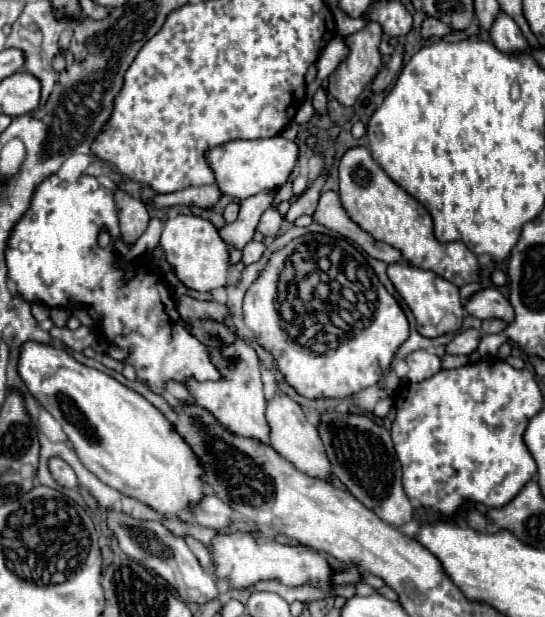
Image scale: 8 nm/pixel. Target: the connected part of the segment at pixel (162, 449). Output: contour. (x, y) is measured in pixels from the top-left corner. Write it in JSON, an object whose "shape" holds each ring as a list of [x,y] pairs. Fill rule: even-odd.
{"shape":[[[27,341],[21,345],[17,371],[29,393],[37,401],[41,401],[41,407],[47,409],[61,423],[79,461],[103,483],[121,491],[123,495],[151,505],[163,515],[191,511],[191,507],[197,505],[197,501],[203,497],[203,467],[199,459],[195,457],[191,447],[187,447],[187,443],[173,431],[171,423],[161,415],[161,411],[155,409],[145,397],[121,385],[111,375],[105,375],[93,367],[75,361],[65,349],[37,341]]]}

